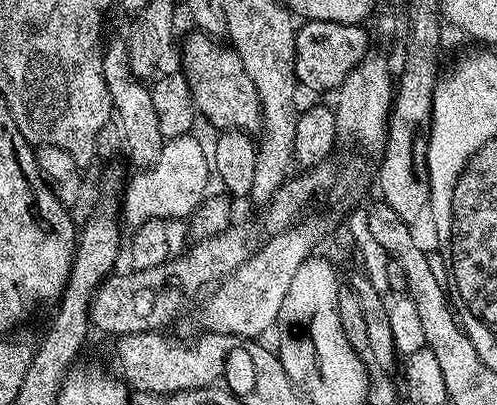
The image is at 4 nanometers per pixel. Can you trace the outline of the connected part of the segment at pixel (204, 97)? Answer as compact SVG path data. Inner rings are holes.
M193 31L183 43L182 72L188 80L196 112L219 131L243 130L256 132L262 126L260 98L256 86L250 80L240 55L234 48L219 44L212 36Z

